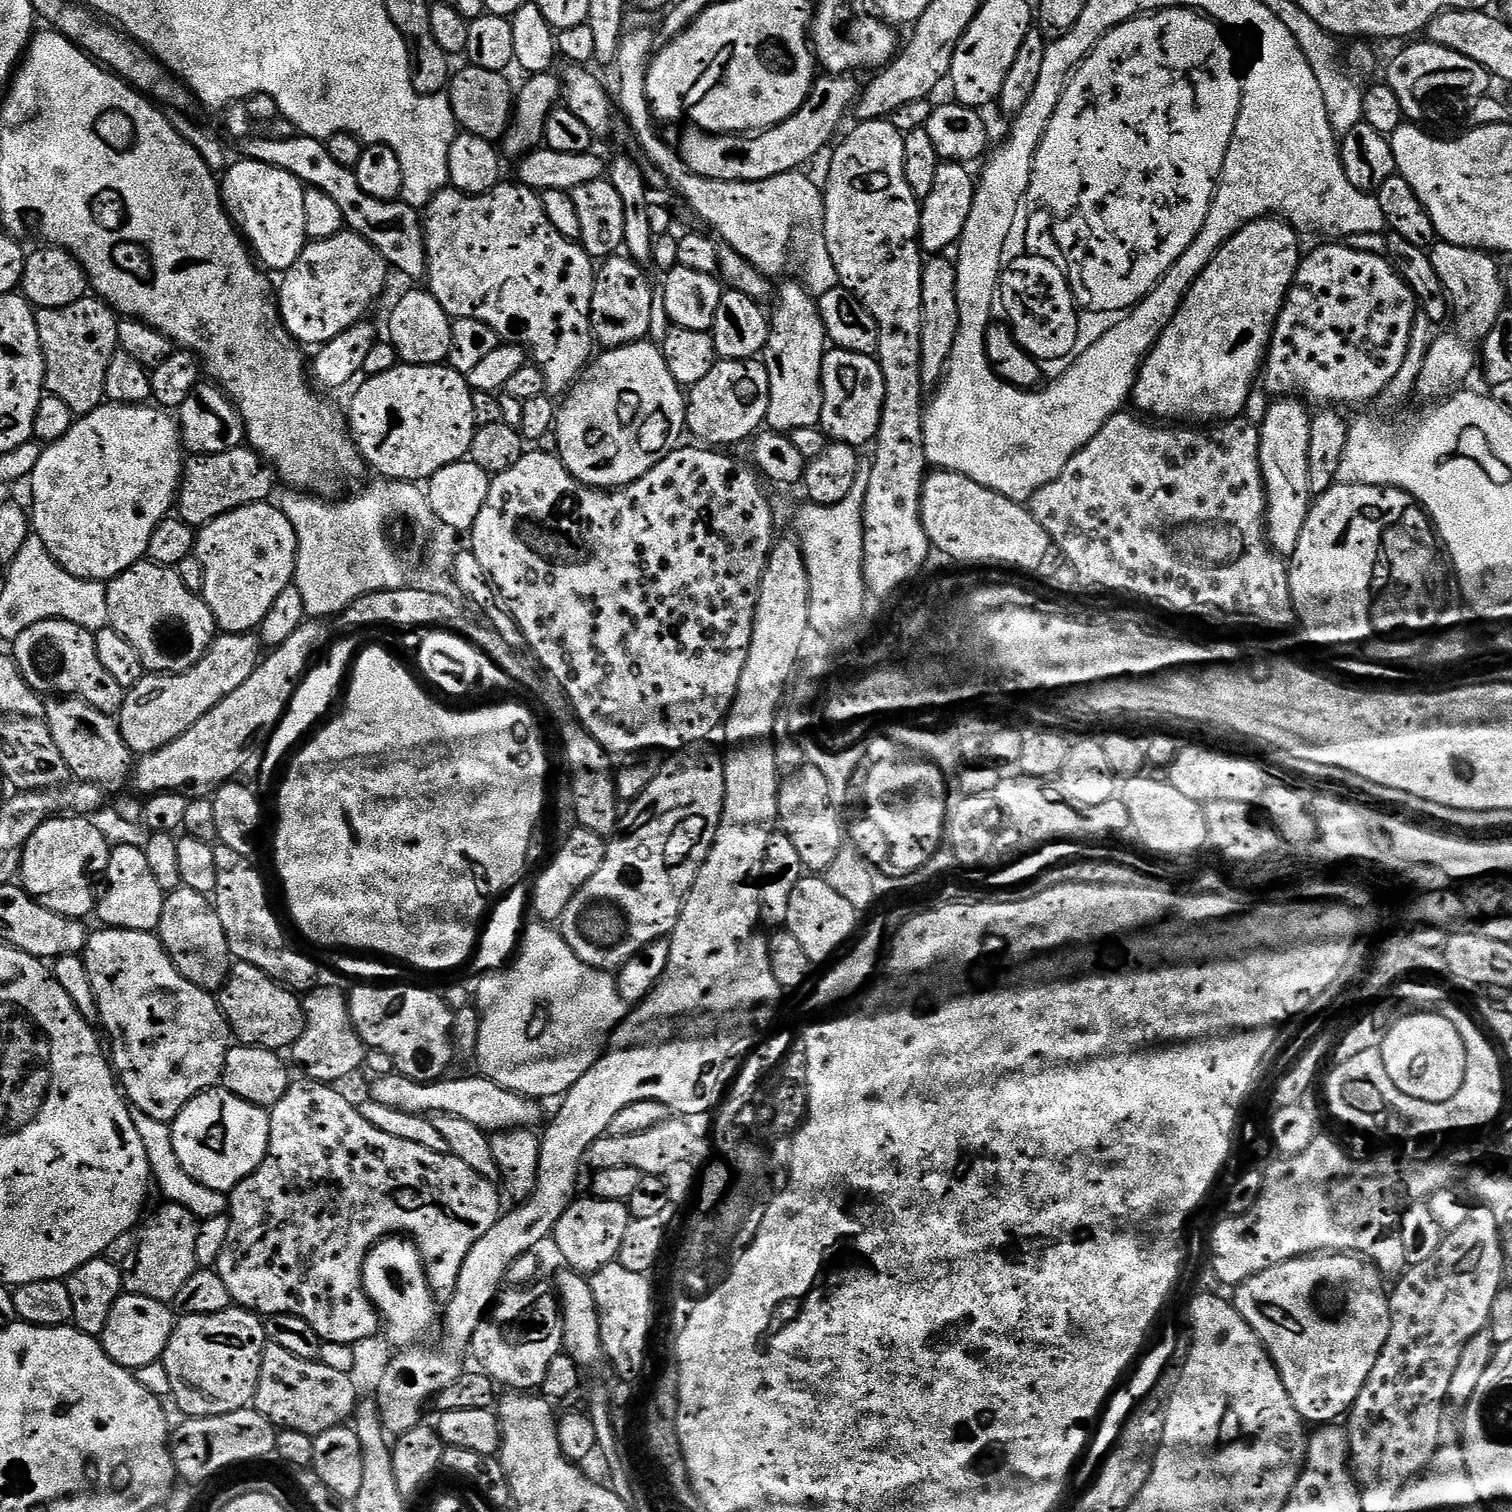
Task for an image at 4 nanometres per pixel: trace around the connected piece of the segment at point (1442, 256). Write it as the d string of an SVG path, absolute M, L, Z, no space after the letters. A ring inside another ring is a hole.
M1437 242L1428 252L1430 262L1442 282L1444 292L1448 296L1451 315L1456 320L1453 332L1444 332L1435 337L1428 345L1428 353L1422 362L1421 373L1418 374L1415 395L1428 402L1440 402L1451 397L1461 387L1460 384L1472 371L1478 368L1477 344L1492 329L1492 324L1500 317L1506 307L1504 295L1504 276L1496 265L1497 257L1493 253L1479 248L1463 248Z

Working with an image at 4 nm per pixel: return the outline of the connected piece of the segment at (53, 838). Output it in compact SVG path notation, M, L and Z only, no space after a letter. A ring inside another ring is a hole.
M67 814L57 815L44 821L38 830L34 830L32 837L26 842L24 856L20 859L19 879L22 886L31 896L35 898L46 910L54 910L63 916L69 916L75 920L84 920L91 917L94 912L94 896L92 900L92 876L107 873L108 853L110 843L92 825L91 819L82 816L69 816Z

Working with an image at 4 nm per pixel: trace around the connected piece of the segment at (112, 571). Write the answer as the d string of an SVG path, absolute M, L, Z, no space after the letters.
M105 402L90 414L79 417L73 423L71 430L61 440L44 448L42 458L38 458L38 466L34 466L30 477L32 484L32 508L30 507L30 528L35 536L42 538L42 546L50 550L54 562L62 566L74 578L83 580L98 580L107 582L118 574L125 572L130 565L141 563L148 555L150 546L150 534L154 534L154 526L162 522L164 517L173 511L176 497L180 490L180 477L184 474L186 452L180 439L180 426L175 415L148 404L113 404Z

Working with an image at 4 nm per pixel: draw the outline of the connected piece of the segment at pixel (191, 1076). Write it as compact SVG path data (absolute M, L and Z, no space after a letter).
M107 926L101 927L99 930L101 932L93 931L89 935L82 955L86 970L90 974L90 982L94 986L94 994L96 995L98 1010L100 1011L100 1024L102 1028L108 1031L108 1036L112 1039L112 1048L110 1044L111 1067L118 1077L118 1083L125 1097L130 1101L131 1107L135 1111L146 1114L155 1120L171 1122L184 1109L186 1102L190 1102L199 1092L204 1092L207 1088L215 1088L221 1083L224 1075L226 1054L230 1047L230 1041L233 1039L232 1030L228 1026L228 1020L220 1008L217 997L213 993L207 992L205 988L194 986L194 982L187 980L176 969L174 962L169 958L168 952L164 948L163 942L160 941L159 935L150 932L135 932L134 930L126 930L125 928L110 928Z

